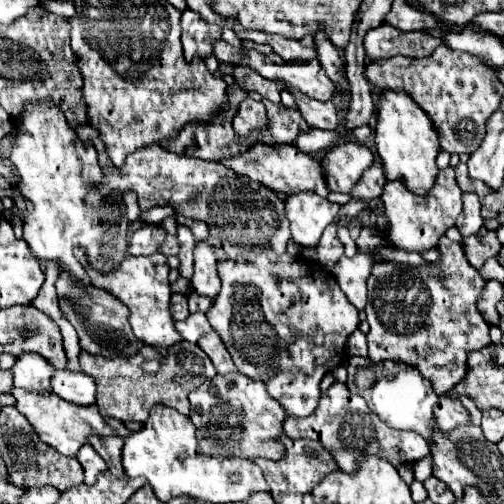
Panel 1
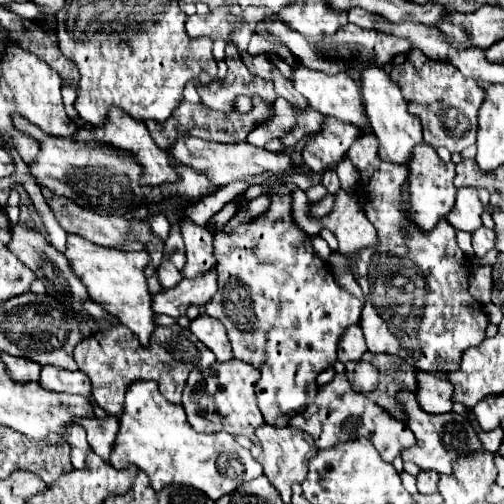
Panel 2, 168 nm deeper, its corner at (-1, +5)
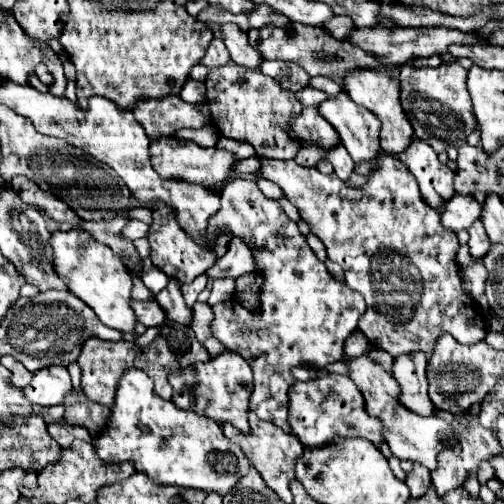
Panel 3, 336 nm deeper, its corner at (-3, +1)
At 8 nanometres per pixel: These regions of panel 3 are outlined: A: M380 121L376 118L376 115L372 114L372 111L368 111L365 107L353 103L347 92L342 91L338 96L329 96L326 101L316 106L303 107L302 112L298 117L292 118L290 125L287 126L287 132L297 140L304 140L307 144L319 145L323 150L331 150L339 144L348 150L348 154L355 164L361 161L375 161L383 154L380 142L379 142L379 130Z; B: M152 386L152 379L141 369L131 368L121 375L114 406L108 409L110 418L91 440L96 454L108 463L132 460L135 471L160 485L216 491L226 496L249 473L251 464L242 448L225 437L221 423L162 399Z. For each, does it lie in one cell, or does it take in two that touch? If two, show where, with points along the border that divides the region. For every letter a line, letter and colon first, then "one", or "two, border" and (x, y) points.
A: two, border (317, 107), (318, 111), (335, 128), (339, 143)
B: one

